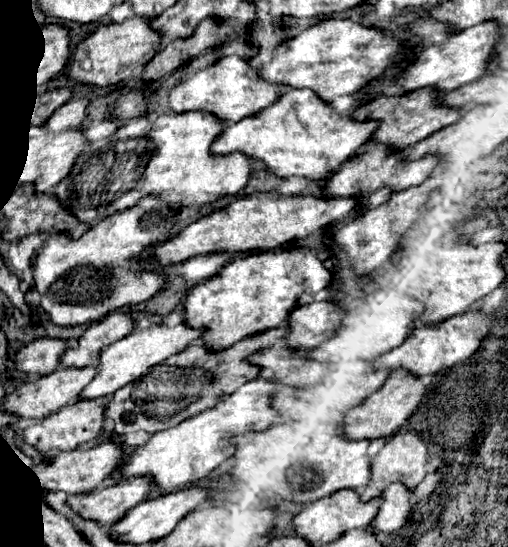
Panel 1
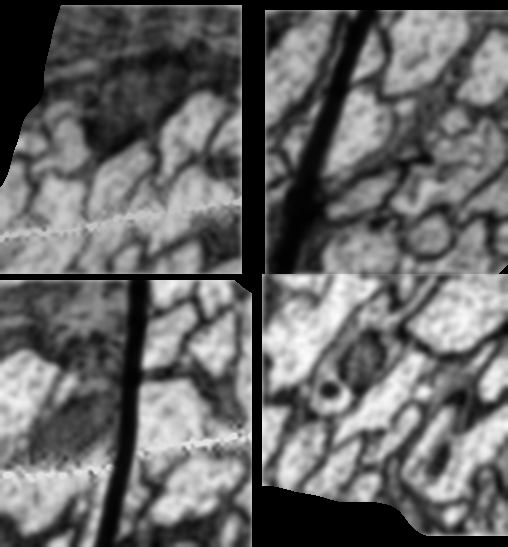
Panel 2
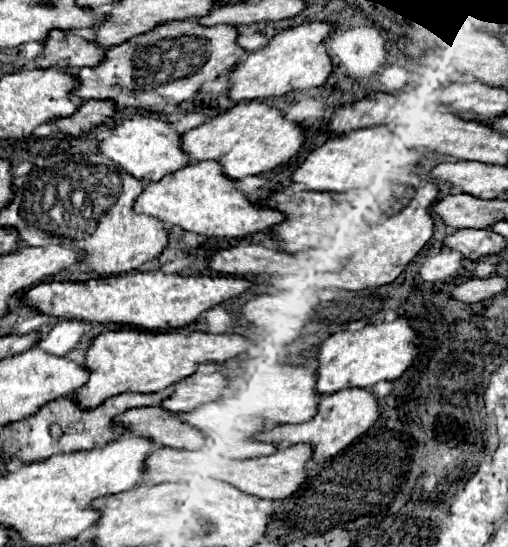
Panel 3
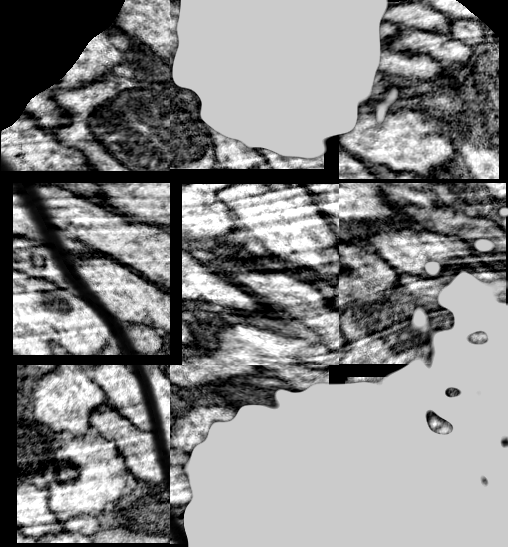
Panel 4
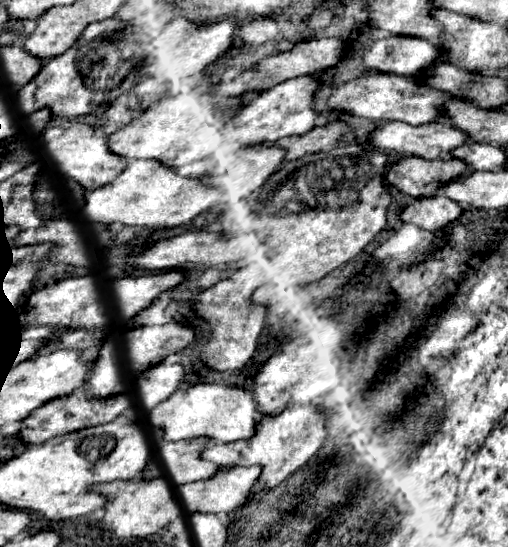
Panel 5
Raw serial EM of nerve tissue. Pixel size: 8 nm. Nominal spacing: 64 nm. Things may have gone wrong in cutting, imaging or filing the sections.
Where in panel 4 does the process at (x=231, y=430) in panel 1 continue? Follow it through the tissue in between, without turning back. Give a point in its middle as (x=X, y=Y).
(x=22, y=312)

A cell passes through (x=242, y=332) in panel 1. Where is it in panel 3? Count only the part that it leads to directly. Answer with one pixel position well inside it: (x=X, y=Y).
(x=133, y=361)

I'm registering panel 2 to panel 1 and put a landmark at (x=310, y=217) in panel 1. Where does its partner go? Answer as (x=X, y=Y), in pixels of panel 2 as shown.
(x=323, y=17)

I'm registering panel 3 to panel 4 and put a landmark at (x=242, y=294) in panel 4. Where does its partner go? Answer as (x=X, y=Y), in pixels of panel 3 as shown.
(x=205, y=284)

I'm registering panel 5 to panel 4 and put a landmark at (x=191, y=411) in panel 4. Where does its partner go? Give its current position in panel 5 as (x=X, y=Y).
(x=274, y=369)

